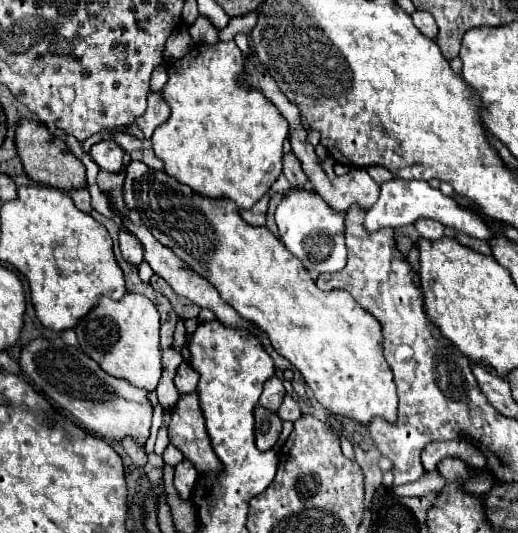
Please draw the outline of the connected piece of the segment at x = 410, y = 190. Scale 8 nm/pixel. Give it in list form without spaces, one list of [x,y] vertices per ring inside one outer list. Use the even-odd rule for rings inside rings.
[[[392,178],[390,182],[384,182],[380,188],[382,188],[382,192],[380,192],[378,202],[366,212],[366,218],[364,218],[364,226],[370,234],[380,228],[398,228],[398,226],[414,224],[418,218],[430,218],[430,220],[442,222],[448,230],[462,232],[470,238],[478,238],[478,240],[486,240],[486,242],[492,238],[490,226],[474,210],[458,206],[450,196],[444,196],[440,190],[432,188],[424,180]]]

